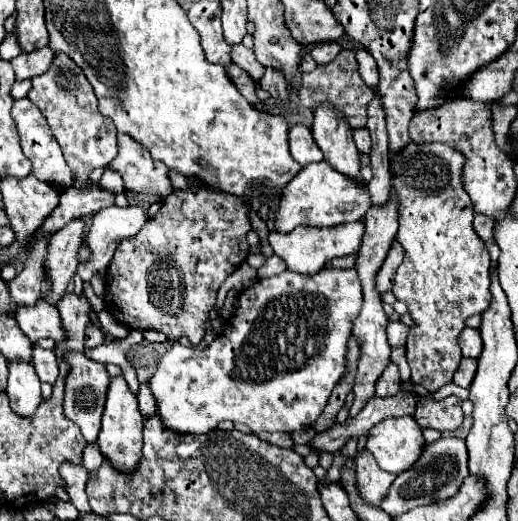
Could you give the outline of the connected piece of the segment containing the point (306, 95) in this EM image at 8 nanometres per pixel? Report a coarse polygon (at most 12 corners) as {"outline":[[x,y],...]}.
{"outline":[[355,53],[301,75],[301,105],[329,103],[351,129],[365,127],[375,91]]}

